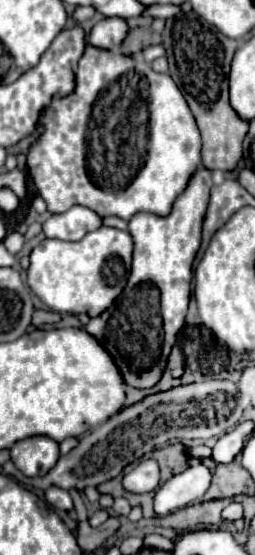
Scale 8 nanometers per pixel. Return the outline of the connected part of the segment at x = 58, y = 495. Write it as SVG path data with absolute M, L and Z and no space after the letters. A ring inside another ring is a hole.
M50 487L46 491L46 501L54 507L54 509L62 509L62 511L70 511L74 505L72 505L72 499L70 499L70 493L60 489L60 487Z

